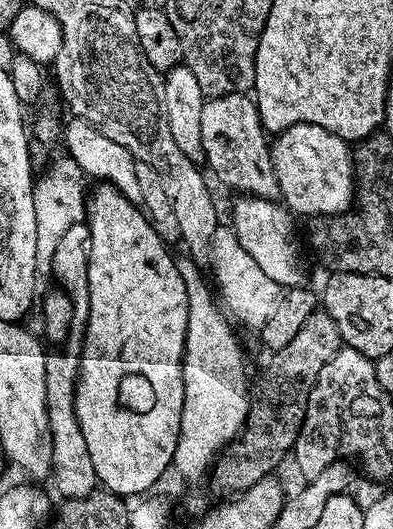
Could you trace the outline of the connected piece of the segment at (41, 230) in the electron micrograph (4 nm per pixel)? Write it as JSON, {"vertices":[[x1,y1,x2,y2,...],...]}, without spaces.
{"vertices":[[69,153,63,156,44,173,35,179,35,212,37,213,37,266,36,276,51,275,51,258,57,241,71,226,84,222,87,218,87,200,89,198,88,180,83,170,73,161]]}

